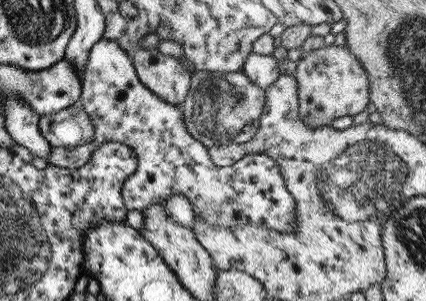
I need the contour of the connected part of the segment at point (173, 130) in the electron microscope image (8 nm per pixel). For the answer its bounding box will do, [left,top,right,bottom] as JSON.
[49,38,296,233]

